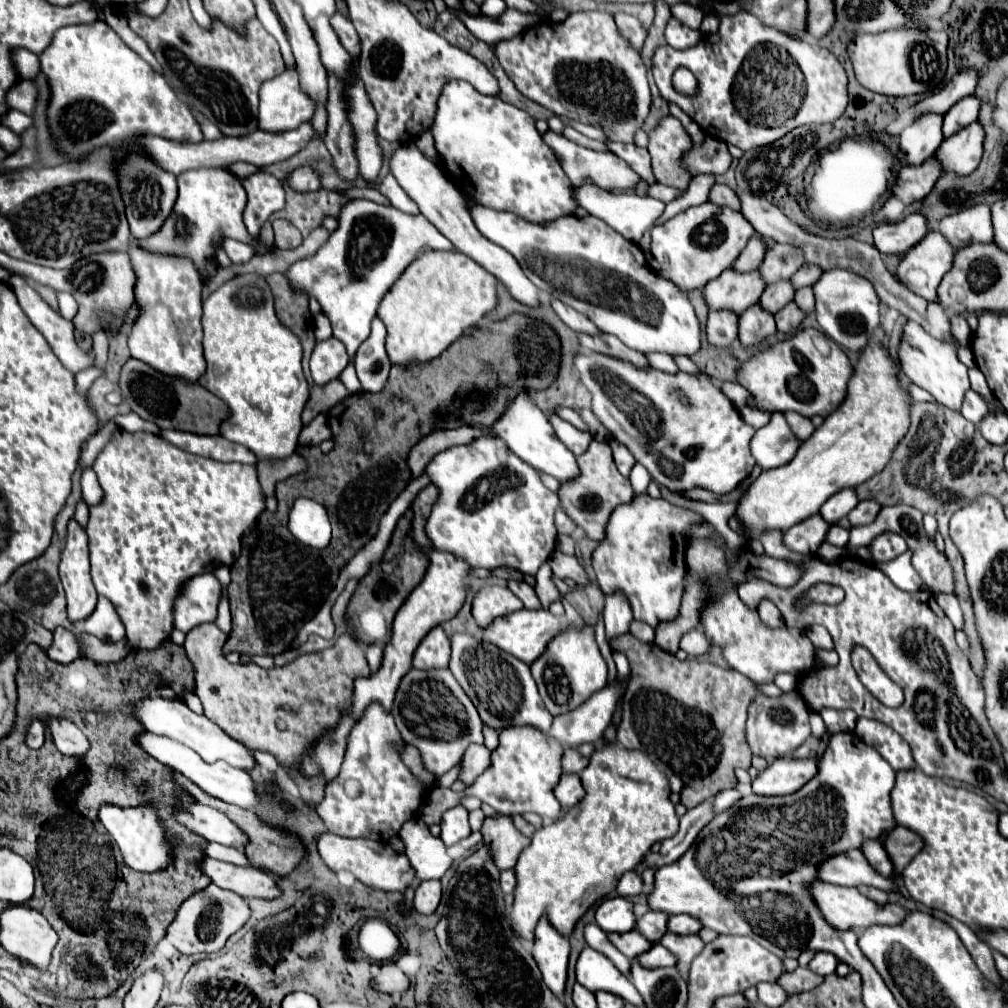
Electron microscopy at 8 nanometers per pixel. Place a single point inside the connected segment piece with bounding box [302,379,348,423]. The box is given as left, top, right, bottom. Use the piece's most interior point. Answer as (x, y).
(321, 399)

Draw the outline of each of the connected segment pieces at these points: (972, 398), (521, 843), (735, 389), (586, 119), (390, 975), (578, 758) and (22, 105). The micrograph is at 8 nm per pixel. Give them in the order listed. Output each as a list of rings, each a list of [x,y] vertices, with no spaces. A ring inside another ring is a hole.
[[[970,389],[966,393],[966,397],[964,397],[964,403],[962,403],[960,413],[966,419],[970,419],[972,423],[980,423],[984,419],[984,415],[988,415],[988,411],[990,411],[988,409],[988,401],[980,393],[976,393],[974,389]]]
[[[496,813],[494,817],[486,817],[482,825],[484,843],[492,849],[496,855],[496,865],[500,869],[512,869],[516,867],[518,855],[522,849],[530,845],[530,839],[520,835],[512,823],[512,819],[504,813]]]
[[[726,381],[726,383],[722,383],[722,391],[732,399],[732,403],[734,403],[738,409],[742,409],[744,405],[748,405],[748,401],[752,399],[750,391],[746,391],[740,383],[730,383],[730,381]]]
[[[580,11],[580,13],[570,13],[566,21],[560,23],[542,21],[520,33],[518,37],[496,43],[494,51],[500,65],[504,67],[504,71],[508,73],[508,77],[514,81],[514,85],[524,97],[536,101],[538,105],[550,109],[560,117],[602,127],[610,141],[632,143],[634,133],[640,129],[642,121],[648,115],[650,89],[648,89],[646,67],[640,55],[632,47],[628,47],[624,37],[618,35],[616,23],[610,13]]]
[[[390,961],[382,965],[382,973],[372,979],[372,985],[382,993],[404,993],[410,987],[410,979],[394,961]]]
[[[564,749],[564,755],[562,755],[562,771],[564,773],[580,773],[586,765],[588,765],[588,759],[582,757],[578,751]]]
[[[22,79],[22,81],[18,81],[12,89],[8,89],[8,105],[12,107],[12,109],[18,109],[18,111],[22,111],[22,113],[26,113],[26,115],[32,115],[32,107],[34,107],[34,93],[36,89],[34,89],[34,85],[32,85],[32,81],[26,81],[26,79]]]

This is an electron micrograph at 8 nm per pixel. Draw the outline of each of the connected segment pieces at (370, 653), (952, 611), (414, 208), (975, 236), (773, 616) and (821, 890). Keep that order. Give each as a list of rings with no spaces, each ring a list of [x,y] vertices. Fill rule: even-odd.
[[[368,645],[366,659],[372,670],[372,673],[376,673],[376,671],[382,667],[382,657],[384,657],[384,647],[382,647],[382,645]]]
[[[936,593],[934,595],[938,605],[942,607],[942,611],[948,615],[948,619],[952,621],[952,625],[956,629],[962,629],[962,609],[958,605],[958,599],[954,595],[948,595],[948,593]]]
[[[394,175],[384,177],[384,195],[390,199],[392,207],[404,211],[404,213],[418,213],[418,205],[406,195],[406,191],[400,187]]]
[[[976,205],[948,215],[940,221],[938,229],[954,249],[966,247],[970,243],[992,243],[990,207]]]
[[[762,599],[762,603],[758,605],[758,613],[760,613],[760,617],[762,617],[770,627],[782,627],[782,625],[784,625],[780,611],[778,611],[778,609],[774,607],[774,603],[770,603],[768,599]]]
[[[816,879],[816,883],[810,883],[810,893],[822,913],[822,917],[834,927],[834,929],[856,929],[856,927],[870,927],[870,925],[896,925],[904,919],[904,915],[908,913],[904,907],[900,907],[898,903],[886,903],[886,905],[878,905],[872,899],[864,897],[856,887],[840,887],[840,885],[832,885],[832,883],[824,883],[820,879]]]

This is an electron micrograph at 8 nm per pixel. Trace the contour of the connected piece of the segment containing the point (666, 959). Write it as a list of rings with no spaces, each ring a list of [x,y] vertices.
[[[654,943],[646,953],[638,955],[636,957],[638,963],[642,967],[648,967],[648,969],[658,969],[658,967],[674,967],[676,959],[672,953],[668,953],[660,943]]]

